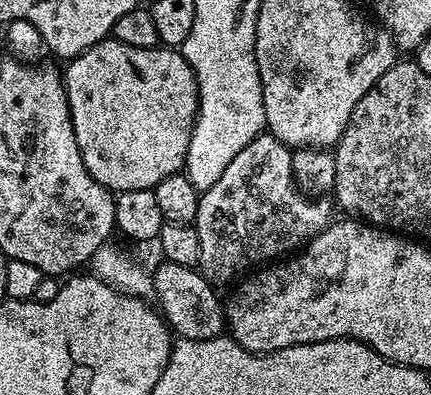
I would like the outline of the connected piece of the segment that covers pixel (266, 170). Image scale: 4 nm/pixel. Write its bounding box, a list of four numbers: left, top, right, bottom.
[193,133,335,285]

